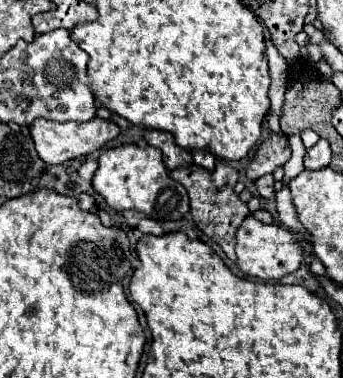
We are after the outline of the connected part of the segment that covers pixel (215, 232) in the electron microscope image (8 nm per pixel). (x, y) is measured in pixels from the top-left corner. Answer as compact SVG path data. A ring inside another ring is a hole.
M228 163L218 165L216 173L194 165L194 167L174 169L174 171L170 171L170 177L174 181L184 183L188 197L190 197L190 213L192 213L192 219L198 225L198 229L202 233L206 233L208 237L212 237L222 247L222 251L228 255L228 259L236 261L236 255L234 255L236 231L242 225L242 221L250 215L248 205L242 203L240 197L234 193L234 185L238 181L238 171L234 167L230 167Z

